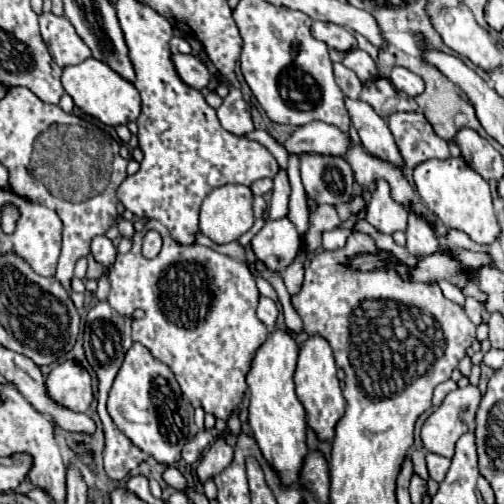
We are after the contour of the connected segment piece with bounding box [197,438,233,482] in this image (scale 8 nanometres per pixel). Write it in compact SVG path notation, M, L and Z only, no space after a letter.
M217 438L215 444L201 458L201 464L197 468L199 480L205 482L207 478L217 476L231 464L231 460L233 460L233 448L225 442L225 438Z

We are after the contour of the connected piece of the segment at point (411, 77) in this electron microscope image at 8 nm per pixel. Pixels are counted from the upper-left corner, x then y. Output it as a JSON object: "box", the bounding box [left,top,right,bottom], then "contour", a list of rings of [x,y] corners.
{"box":[389,66,425,96],"contour":[[[395,66],[395,68],[391,70],[389,80],[391,80],[391,84],[393,84],[397,90],[401,90],[401,92],[405,92],[405,94],[409,94],[409,96],[417,96],[417,94],[421,94],[421,92],[425,90],[423,80],[421,80],[417,74],[413,74],[411,70],[401,68],[401,66]]]}

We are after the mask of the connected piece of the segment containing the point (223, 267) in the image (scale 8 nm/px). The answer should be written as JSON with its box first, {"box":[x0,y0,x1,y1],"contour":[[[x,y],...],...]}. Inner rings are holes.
{"box":[109,220,269,420],"contour":[[[147,220],[145,228],[141,232],[135,232],[133,248],[127,254],[117,254],[109,278],[111,308],[115,308],[115,312],[119,312],[121,316],[131,318],[133,340],[141,342],[145,348],[151,350],[157,360],[171,368],[181,386],[183,398],[189,400],[193,408],[201,406],[207,414],[213,414],[221,420],[227,420],[233,412],[241,412],[245,408],[245,376],[251,368],[251,358],[255,350],[267,340],[269,332],[265,324],[255,316],[259,290],[249,268],[243,262],[223,256],[207,246],[181,246],[171,238],[169,230],[161,222]],[[149,230],[157,230],[163,236],[163,248],[153,260],[147,260],[141,254],[141,240]],[[135,310],[143,310],[143,316],[133,318]]]}

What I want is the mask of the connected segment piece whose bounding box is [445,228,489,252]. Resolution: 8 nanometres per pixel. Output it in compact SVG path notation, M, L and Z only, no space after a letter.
M447 228L447 236L445 236L445 240L447 240L451 246L465 248L465 250L471 250L471 252L487 252L487 250L489 250L489 246L475 244L465 232L459 232L459 230L453 230L453 228Z

